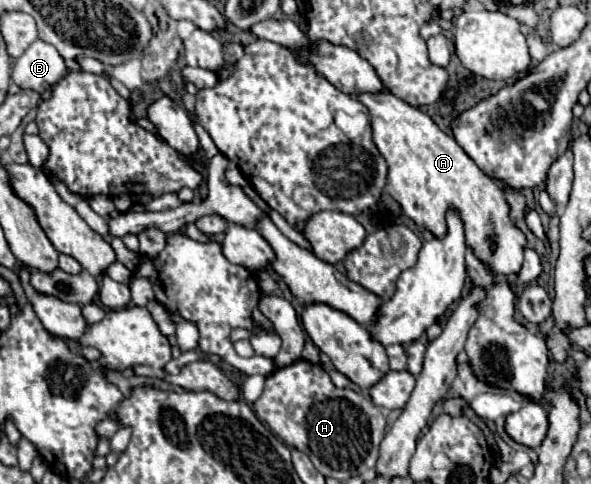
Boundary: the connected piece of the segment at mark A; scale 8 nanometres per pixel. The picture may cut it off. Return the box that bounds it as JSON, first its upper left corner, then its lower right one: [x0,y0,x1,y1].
[357,91,527,275]

